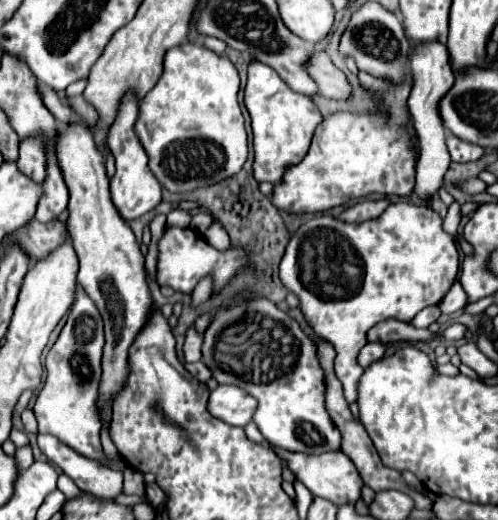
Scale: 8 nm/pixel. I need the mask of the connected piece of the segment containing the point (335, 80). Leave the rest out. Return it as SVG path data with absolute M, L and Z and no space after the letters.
M315 51L307 61L307 73L317 83L319 93L331 99L347 99L351 95L351 85L345 73L339 71L325 51Z

